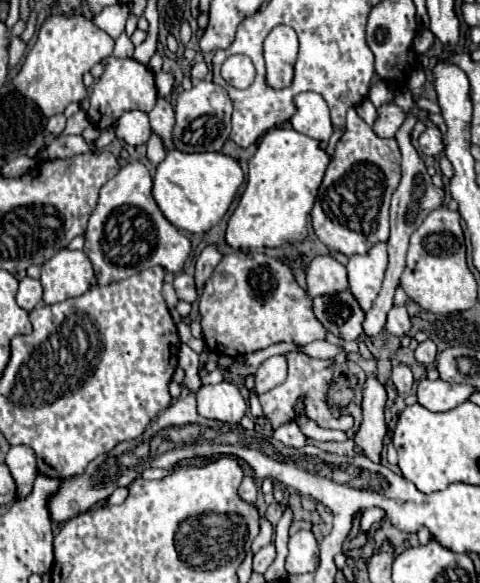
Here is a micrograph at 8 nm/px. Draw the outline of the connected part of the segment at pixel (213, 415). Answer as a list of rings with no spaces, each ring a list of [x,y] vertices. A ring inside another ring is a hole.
[[[222,381],[218,385],[202,385],[198,391],[198,413],[206,419],[240,423],[246,411],[248,405],[238,385],[232,381]]]

